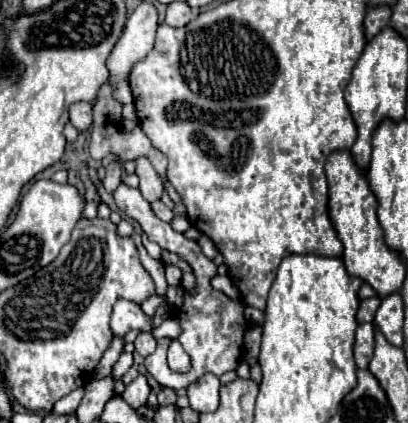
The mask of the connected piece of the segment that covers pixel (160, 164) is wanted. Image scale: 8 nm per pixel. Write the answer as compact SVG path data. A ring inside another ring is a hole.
M106 82L106 84L100 88L98 98L96 98L96 102L94 102L94 124L92 124L90 156L92 156L96 162L98 162L98 160L102 160L102 158L106 158L106 156L110 156L110 154L118 156L120 160L132 160L132 158L146 156L146 158L152 162L152 166L156 168L156 172L164 178L166 188L168 188L168 192L170 192L170 198L176 202L174 216L184 216L184 214L186 214L186 208L182 206L182 202L180 202L178 194L174 192L174 188L172 188L172 186L168 184L168 180L166 180L166 164L168 164L166 156L164 156L162 152L158 152L158 150L154 150L154 148L152 148L152 144L150 144L150 140L148 140L148 136L146 136L142 130L132 130L132 132L122 130L122 104L120 104L120 102L116 102L116 98L114 98L112 94L114 94L112 84L108 84L108 82Z

